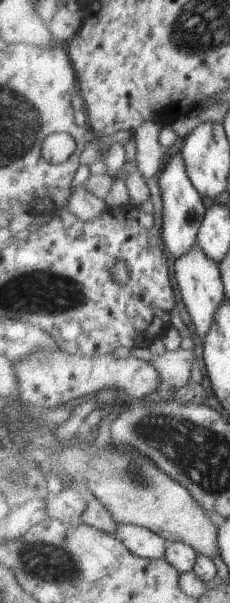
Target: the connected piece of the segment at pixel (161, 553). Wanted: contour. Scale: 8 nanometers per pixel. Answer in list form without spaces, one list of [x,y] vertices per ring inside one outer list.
[[[120,524],[116,536],[133,553],[147,559],[166,559],[167,541],[148,526]]]

